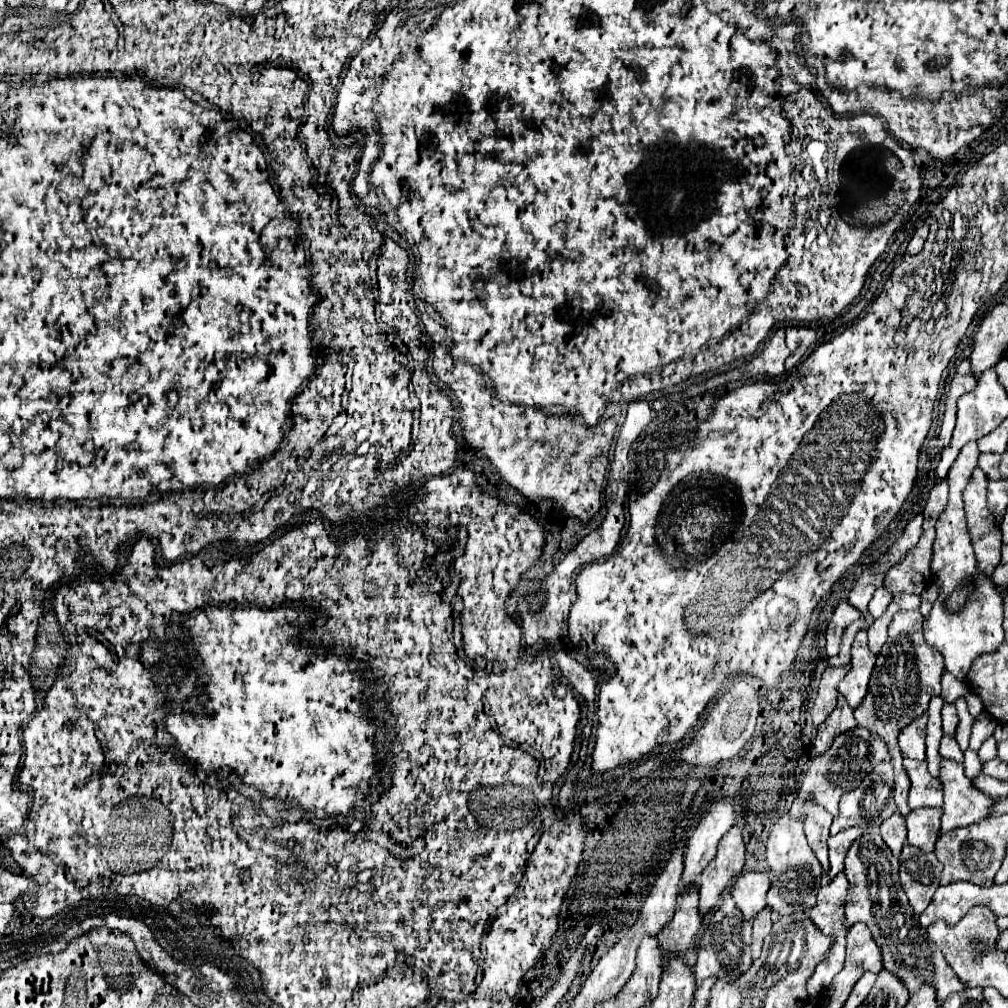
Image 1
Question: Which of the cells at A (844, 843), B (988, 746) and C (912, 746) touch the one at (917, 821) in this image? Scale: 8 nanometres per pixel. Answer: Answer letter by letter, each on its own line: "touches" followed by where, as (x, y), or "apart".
A: apart
B: apart
C: apart

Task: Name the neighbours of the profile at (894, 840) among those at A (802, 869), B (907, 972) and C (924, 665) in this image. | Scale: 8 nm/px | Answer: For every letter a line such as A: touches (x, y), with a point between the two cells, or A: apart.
A: apart
B: touches (886, 844)
C: touches (900, 813)

